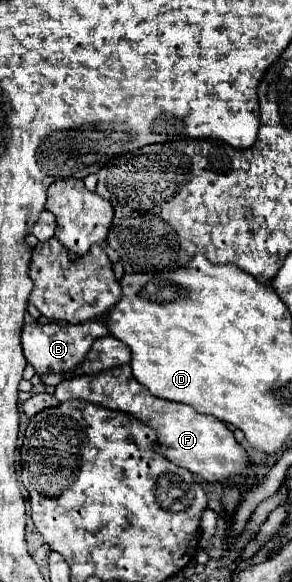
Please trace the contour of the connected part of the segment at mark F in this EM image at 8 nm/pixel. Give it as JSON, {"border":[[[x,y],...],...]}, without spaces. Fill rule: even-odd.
{"border":[[[130,365],[108,369],[98,375],[82,375],[62,381],[56,387],[56,399],[84,399],[90,403],[104,405],[112,411],[130,413],[132,417],[144,421],[158,433],[158,443],[162,445],[162,453],[172,459],[176,465],[192,471],[198,481],[202,483],[214,483],[214,481],[230,481],[238,473],[244,473],[250,463],[246,457],[246,451],[238,445],[232,431],[222,423],[216,421],[216,417],[200,415],[192,407],[184,403],[172,403],[154,397],[144,385],[140,385],[130,371]]]}

